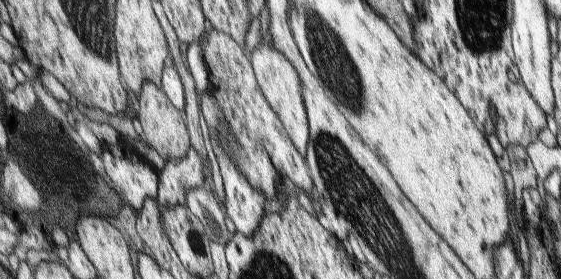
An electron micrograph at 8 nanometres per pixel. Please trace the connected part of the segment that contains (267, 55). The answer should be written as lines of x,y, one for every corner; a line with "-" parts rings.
262,42
252,51
250,61
256,71
257,82
261,86
262,95
268,101
268,105
280,115
281,121
297,148
302,154
305,154
308,147
309,125
304,101
302,101
300,77
298,77
294,65
286,57
282,57
282,53
276,51
272,45
266,45
266,43

